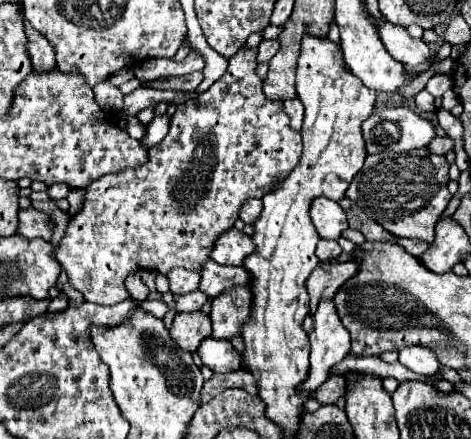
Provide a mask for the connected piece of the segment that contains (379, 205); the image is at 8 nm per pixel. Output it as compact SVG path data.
M425 148L401 154L385 150L365 158L363 168L347 188L347 198L391 234L419 238L431 244L435 238L435 224L451 200L447 174L449 162L445 156L431 154Z

